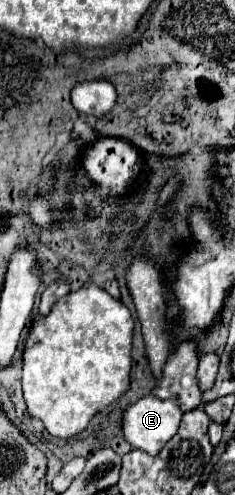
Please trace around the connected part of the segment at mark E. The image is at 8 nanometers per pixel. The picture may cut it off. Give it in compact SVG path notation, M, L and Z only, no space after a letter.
M146 396L132 404L124 414L124 438L132 448L156 456L162 446L178 432L182 410L178 400L158 400Z

